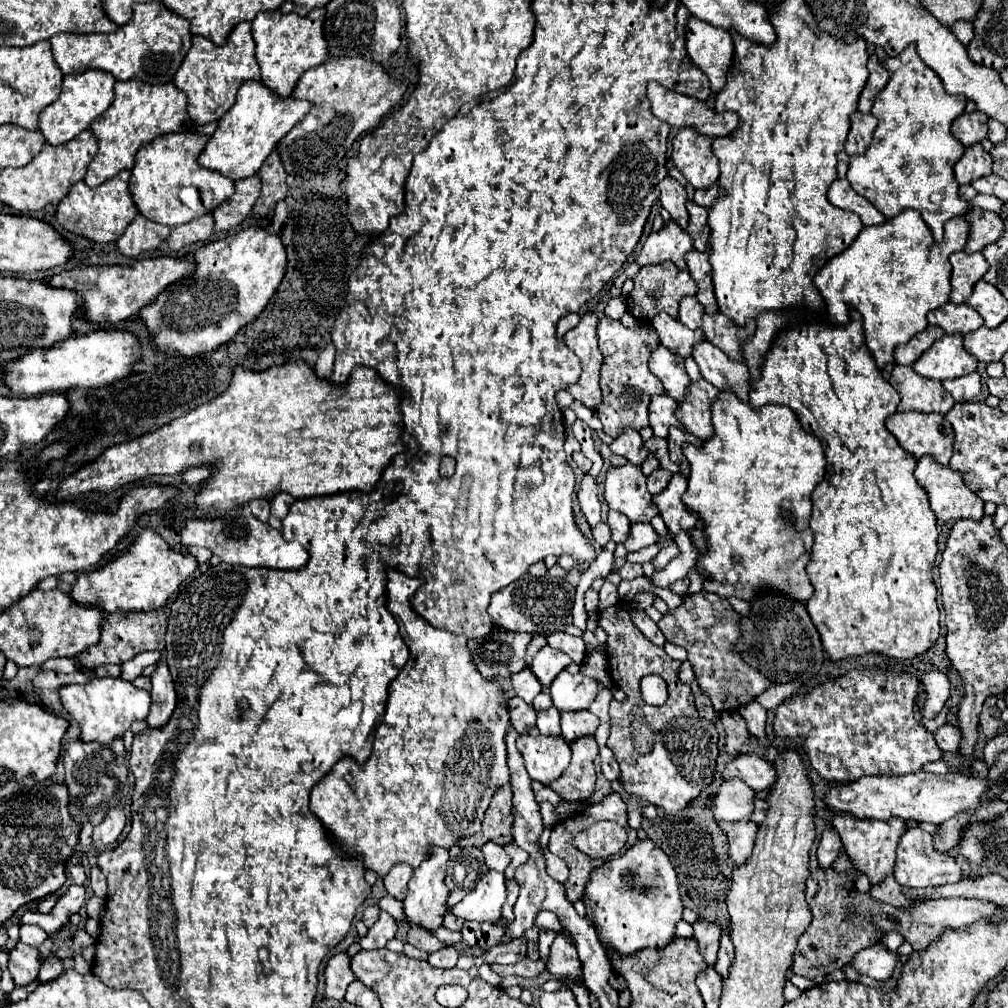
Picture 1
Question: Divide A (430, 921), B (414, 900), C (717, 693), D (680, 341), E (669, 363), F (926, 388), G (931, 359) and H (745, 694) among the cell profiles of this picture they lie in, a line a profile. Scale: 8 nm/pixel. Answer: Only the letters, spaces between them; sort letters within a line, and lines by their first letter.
A B
C H
D
E
F
G

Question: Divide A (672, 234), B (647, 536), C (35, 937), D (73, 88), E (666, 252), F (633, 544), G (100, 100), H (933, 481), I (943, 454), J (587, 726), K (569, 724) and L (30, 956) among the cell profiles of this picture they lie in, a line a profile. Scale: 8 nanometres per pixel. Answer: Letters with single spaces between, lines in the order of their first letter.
A E
B F
C
D G
H
I
J K
L

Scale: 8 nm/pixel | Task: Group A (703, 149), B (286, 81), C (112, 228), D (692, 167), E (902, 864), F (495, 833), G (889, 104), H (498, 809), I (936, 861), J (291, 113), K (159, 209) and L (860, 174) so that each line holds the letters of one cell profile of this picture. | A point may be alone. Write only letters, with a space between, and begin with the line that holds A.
A D
B
C
E I
F H
G L
J
K

